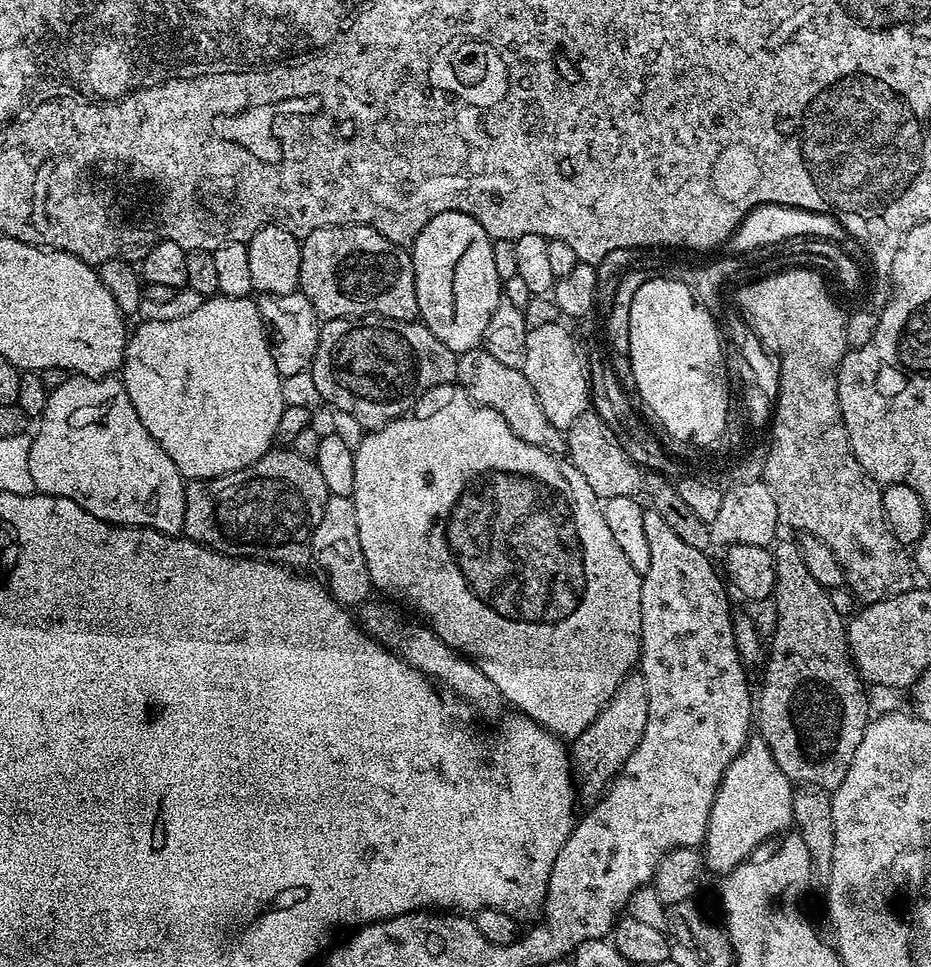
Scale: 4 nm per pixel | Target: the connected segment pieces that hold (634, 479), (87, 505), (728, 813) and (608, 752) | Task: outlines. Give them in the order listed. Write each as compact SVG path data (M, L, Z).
M589 410L578 414L577 420L567 428L566 456L578 470L578 474L582 474L582 478L586 478L590 490L594 490L594 494L600 497L601 501L636 496L641 491L641 465L634 463L630 454L626 454L626 450L622 450L614 430L610 430L610 426L606 426L606 422L597 412Z
M69 375L58 390L49 392L46 410L38 418L40 429L32 436L30 446L30 478L34 478L36 492L46 496L61 496L70 498L70 502L78 502L82 510L94 514L94 518L102 518L107 524L119 524L130 528L153 528L164 532L167 536L179 537L184 530L184 515L186 514L186 494L184 493L186 481L184 475L170 462L170 454L150 438L150 430L142 426L142 418L138 418L138 410L134 410L134 402L130 402L130 394L126 394L123 379L120 378L97 378L94 376Z
M759 738L749 739L743 750L730 762L716 791L702 845L707 871L715 874L732 872L755 853L752 851L759 844L766 843L771 836L779 837L787 833L793 827L793 791L792 781L782 774L782 770L778 770L778 762L774 762L770 746Z
M638 672L629 673L616 688L606 707L598 718L576 736L570 746L570 767L573 781L589 800L599 797L608 785L619 775L626 758L637 748L649 717L649 695L646 694L644 677Z

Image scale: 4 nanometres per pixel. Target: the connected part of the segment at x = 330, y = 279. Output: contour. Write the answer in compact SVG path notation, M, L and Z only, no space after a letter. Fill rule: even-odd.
M341 224L315 228L300 245L299 291L310 298L321 321L345 318L379 318L415 321L414 266L407 247L390 242L370 224Z

